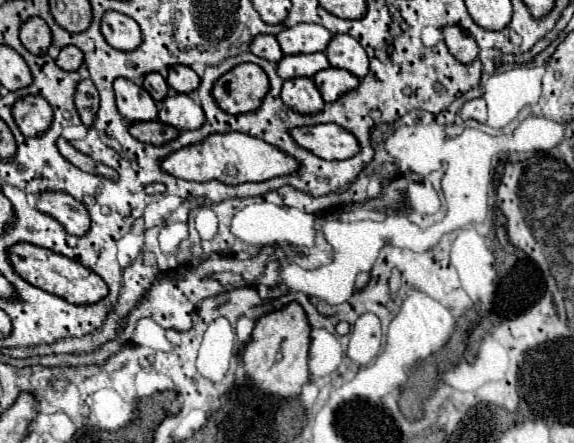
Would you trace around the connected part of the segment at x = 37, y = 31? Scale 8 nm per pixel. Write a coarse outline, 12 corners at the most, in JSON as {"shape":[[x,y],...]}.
{"shape":[[42,18],[22,24],[20,40],[32,54],[44,56],[52,32]]}

